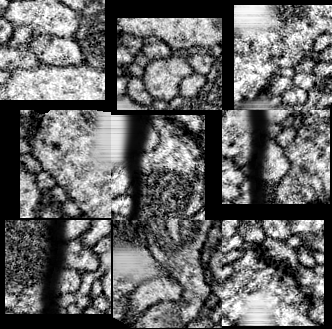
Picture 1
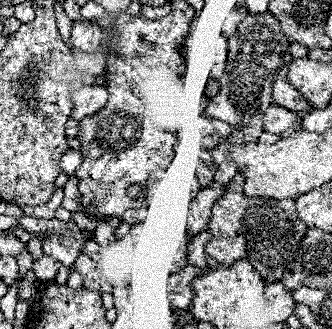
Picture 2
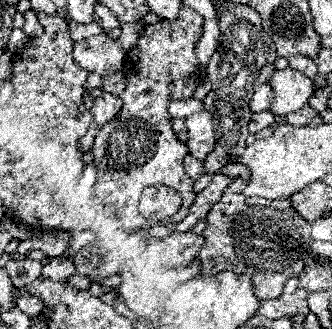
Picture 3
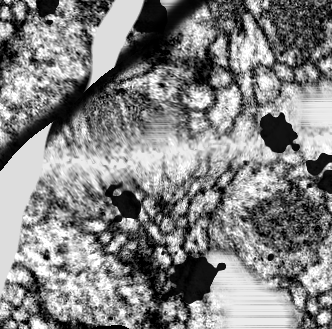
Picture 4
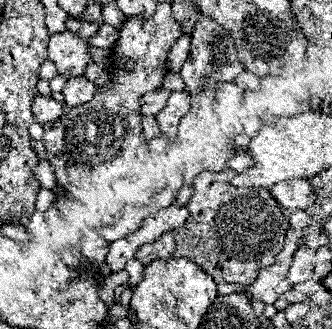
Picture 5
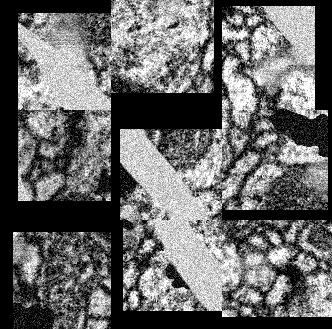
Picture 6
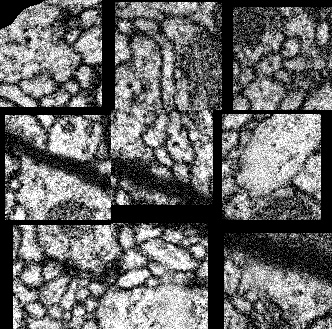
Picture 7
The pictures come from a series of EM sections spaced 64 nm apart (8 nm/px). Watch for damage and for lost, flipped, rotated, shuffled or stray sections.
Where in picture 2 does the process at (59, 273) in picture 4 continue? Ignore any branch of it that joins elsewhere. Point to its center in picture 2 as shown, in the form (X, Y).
(64, 324)

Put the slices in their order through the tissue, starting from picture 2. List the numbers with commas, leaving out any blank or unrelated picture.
2, 6, 3, 1, 7, 5, 4

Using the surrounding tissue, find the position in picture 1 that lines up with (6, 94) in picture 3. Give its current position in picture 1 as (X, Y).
(272, 74)

